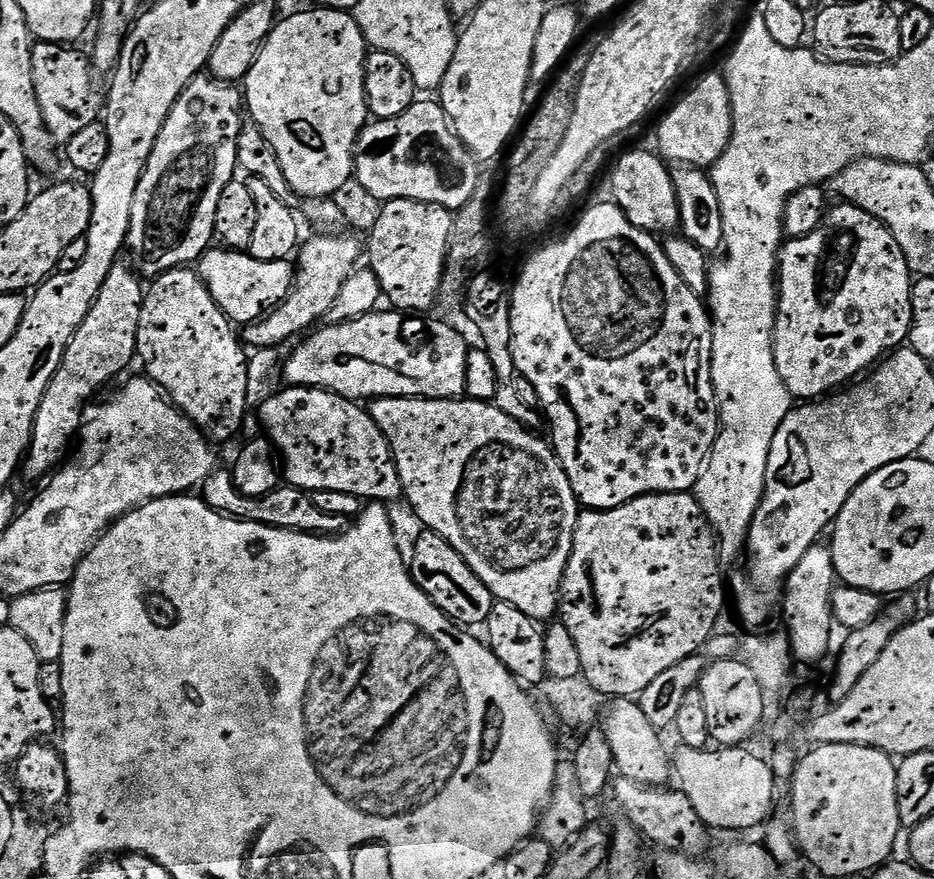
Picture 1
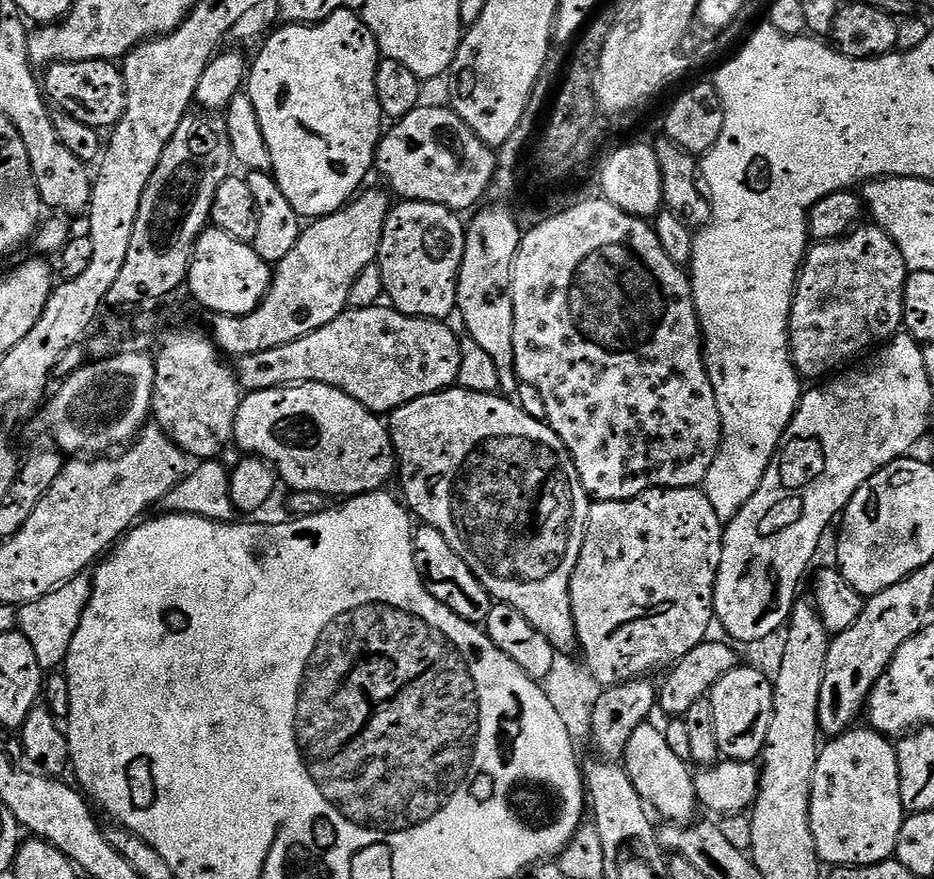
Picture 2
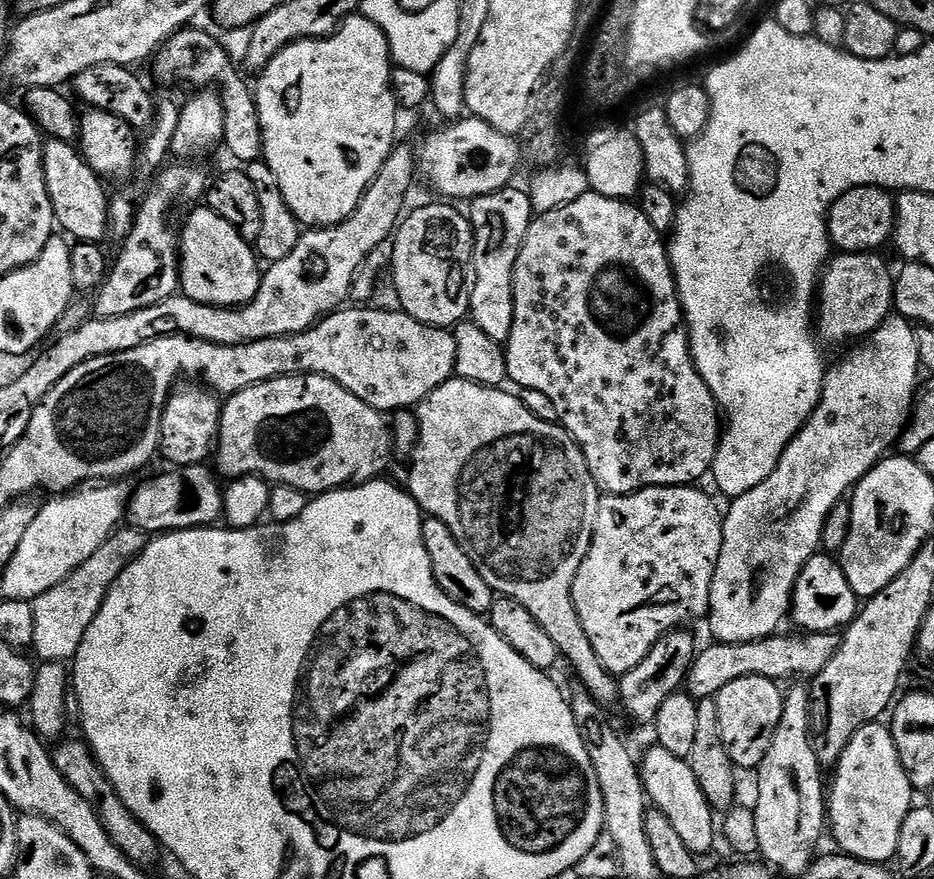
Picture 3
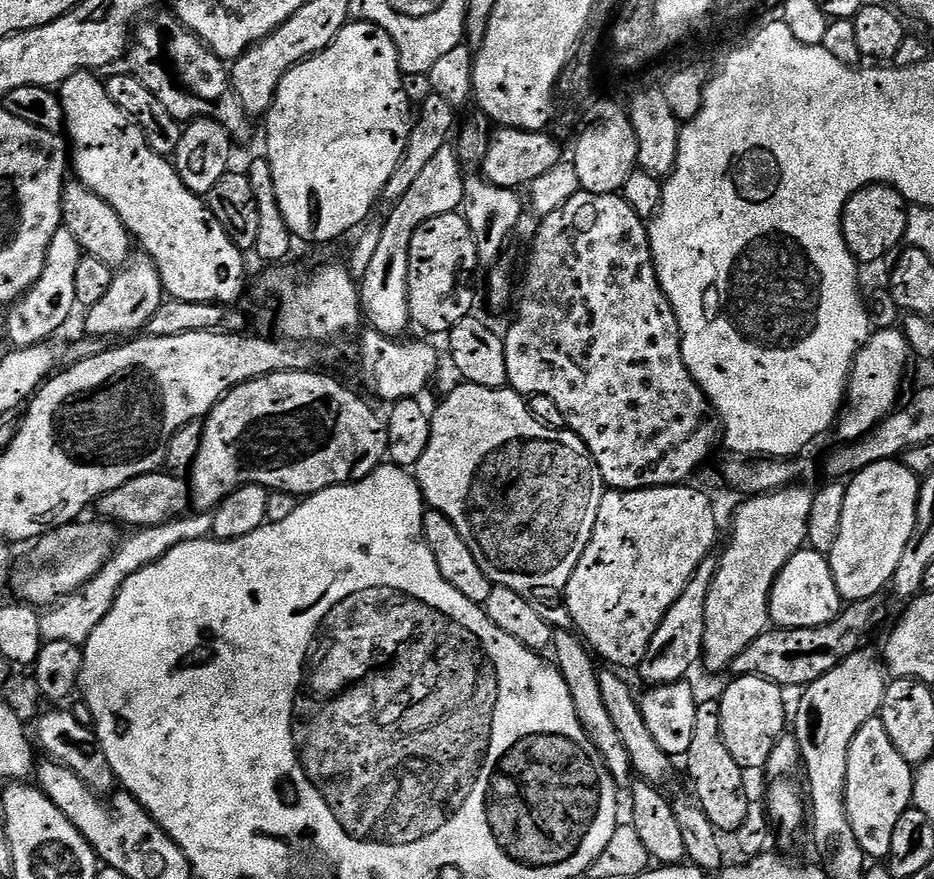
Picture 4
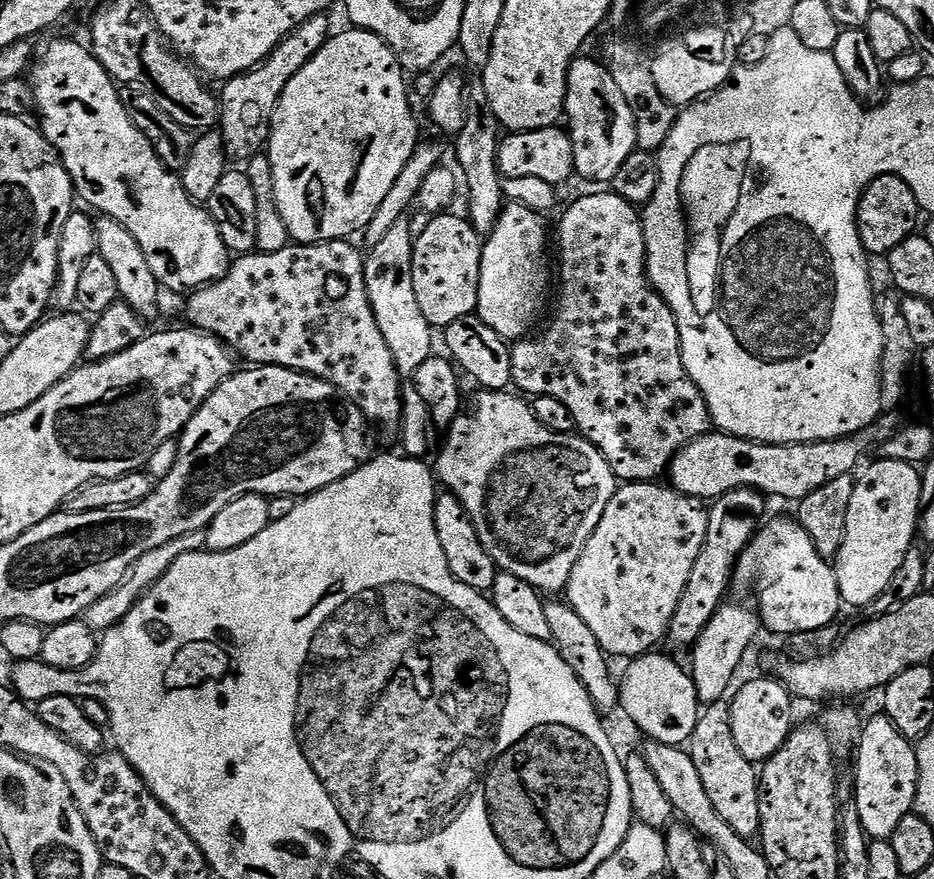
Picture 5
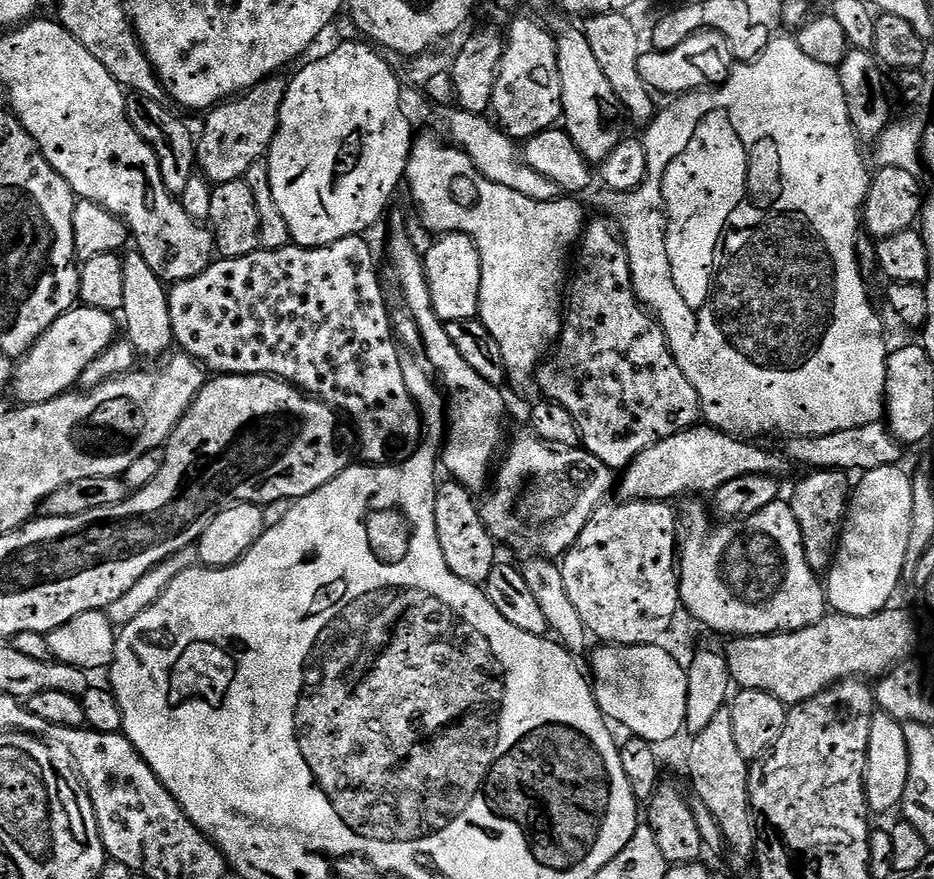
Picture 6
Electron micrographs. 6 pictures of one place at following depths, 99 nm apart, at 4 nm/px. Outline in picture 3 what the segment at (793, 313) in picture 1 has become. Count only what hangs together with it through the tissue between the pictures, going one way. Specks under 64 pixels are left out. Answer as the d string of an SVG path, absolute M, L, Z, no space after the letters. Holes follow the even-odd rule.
M840 252L833 255L824 266L818 285L818 303L814 308L814 328L819 339L829 340L832 344L840 344L843 340L856 342L868 337L883 320L893 315L893 283L893 269L888 269L887 262L876 252Z

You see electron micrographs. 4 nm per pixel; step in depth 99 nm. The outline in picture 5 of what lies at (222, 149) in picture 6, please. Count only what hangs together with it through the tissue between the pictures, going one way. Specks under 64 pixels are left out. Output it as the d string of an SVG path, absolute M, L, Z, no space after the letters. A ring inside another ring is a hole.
M324 14L311 16L302 22L302 26L295 28L258 67L223 81L221 88L224 89L218 92L218 131L224 140L225 153L233 161L247 162L265 151L268 135L272 133L272 119L278 98L282 90L286 90L290 78L294 78L294 74L298 74L298 70L302 70L302 66L306 66L306 62L310 62L310 58L314 58L314 54L318 54L318 50L322 50L328 41L328 18Z

